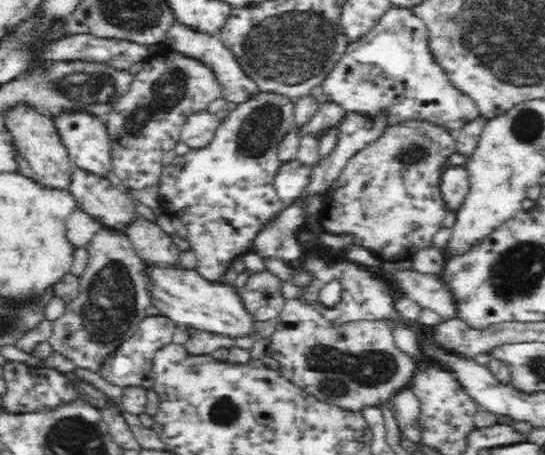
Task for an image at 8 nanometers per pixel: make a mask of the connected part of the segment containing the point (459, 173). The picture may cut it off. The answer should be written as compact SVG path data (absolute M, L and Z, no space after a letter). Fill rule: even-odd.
M446 165L442 169L439 185L442 199L448 207L458 209L469 187L467 169L463 165Z

